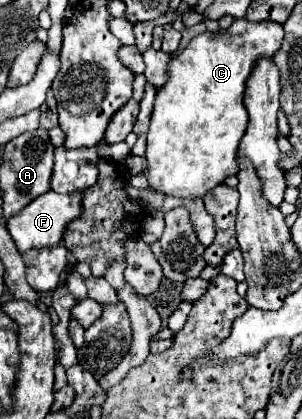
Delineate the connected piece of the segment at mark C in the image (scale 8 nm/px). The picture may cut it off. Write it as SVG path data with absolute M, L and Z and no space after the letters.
M245 17L235 19L233 25L217 35L199 33L189 45L169 63L167 79L157 89L155 107L151 113L151 125L147 133L147 177L155 191L175 197L203 197L209 189L223 183L229 175L237 175L237 147L247 127L247 111L243 105L245 83L263 57L273 57L281 47L283 27L271 21L249 21Z

